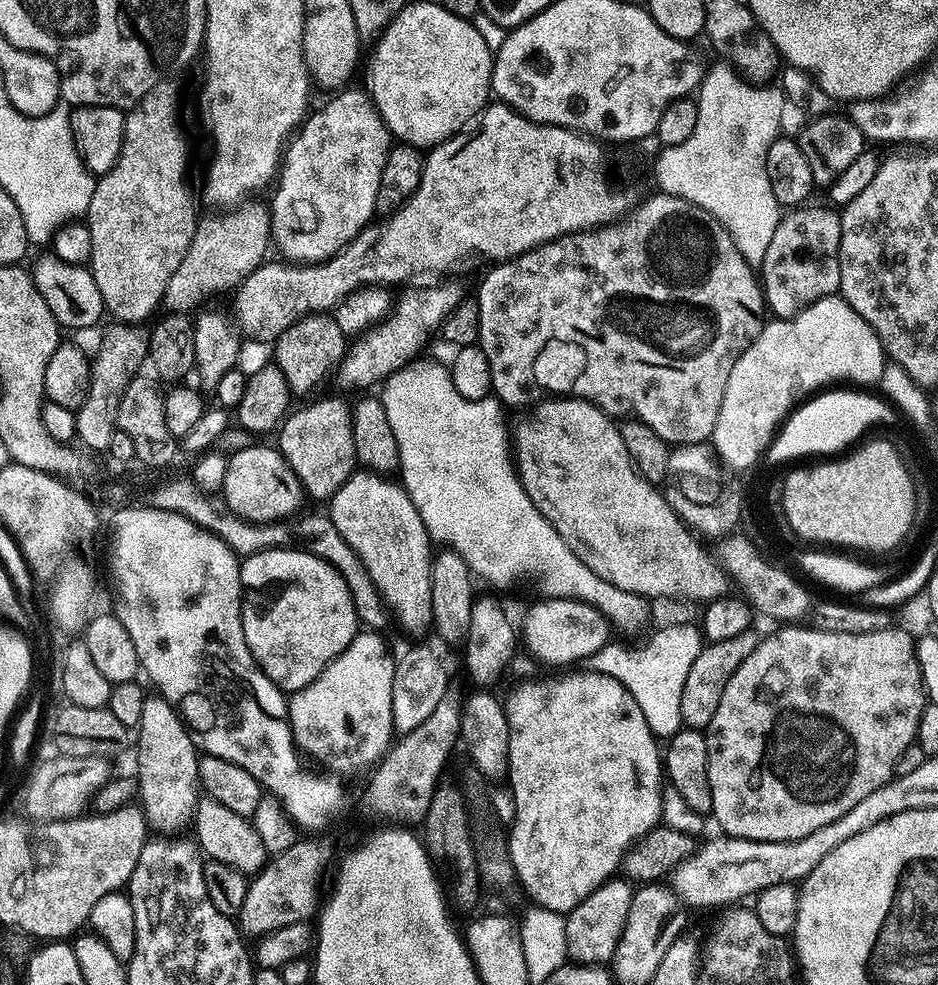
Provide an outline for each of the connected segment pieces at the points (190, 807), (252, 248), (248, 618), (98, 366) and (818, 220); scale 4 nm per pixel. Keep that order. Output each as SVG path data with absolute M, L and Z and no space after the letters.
M149 694L146 702L142 702L142 722L138 729L138 735L135 737L134 748L136 744L136 769L135 775L139 779L139 799L143 800L142 809L147 816L147 823L156 830L163 833L171 833L188 820L191 821L196 815L196 801L201 795L200 775L198 766L200 765L200 756L195 739L188 731L188 725L184 723L184 717L176 711L175 706L164 699L159 694Z
M256 202L249 206L241 207L231 214L214 214L210 220L201 219L196 226L196 233L190 242L190 250L186 250L186 258L182 258L182 266L178 266L178 270L174 270L174 274L170 278L170 282L166 286L166 294L163 303L169 309L175 312L191 313L193 310L199 309L200 304L207 296L214 292L222 292L226 288L235 289L244 283L244 279L253 272L254 269L265 263L266 256L264 254L270 248L272 240L272 217L269 209L262 205L256 205Z
M289 546L286 548L271 548L253 556L243 557L240 560L240 586L242 589L240 617L242 618L242 630L246 638L246 646L250 646L250 654L255 658L257 666L266 674L269 685L276 687L277 684L285 694L291 694L310 686L310 682L314 682L314 678L318 678L318 674L322 674L322 670L326 670L326 666L330 662L334 662L334 658L338 658L338 654L342 654L342 650L346 650L346 646L350 646L350 642L356 636L358 621L354 610L354 602L350 598L350 590L346 590L346 582L342 582L338 570L334 570L329 564L322 562L322 558L310 554L307 550L300 549L299 552L296 546Z
M112 326L104 336L104 345L100 353L91 361L92 377L90 378L90 394L86 394L86 402L78 409L76 414L76 440L89 453L107 453L110 438L117 429L118 402L122 402L122 394L132 377L141 371L140 363L146 360L146 340L139 336L137 329L132 326Z
M806 206L797 207L783 217L774 230L774 238L766 249L766 258L758 266L758 279L764 290L764 303L773 317L789 320L802 310L809 308L827 296L835 296L840 291L840 218L834 211L815 212Z

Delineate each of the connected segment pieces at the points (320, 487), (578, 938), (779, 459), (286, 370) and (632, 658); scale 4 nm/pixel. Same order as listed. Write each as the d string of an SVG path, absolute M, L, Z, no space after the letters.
M332 396L326 397L325 400L315 400L316 399L313 399L311 402L308 402L313 402L313 404L308 404L305 406L305 408L298 409L297 412L295 409L295 411L293 411L291 414L284 417L278 429L278 437L280 436L280 444L278 443L278 451L281 452L284 456L284 461L288 463L288 469L290 469L293 474L295 474L298 482L300 483L301 489L303 489L303 491L307 493L307 495L309 492L309 494L312 495L313 498L316 500L324 500L324 502L328 502L331 501L333 494L336 493L337 490L339 490L339 488L344 485L346 481L348 481L348 479L350 479L354 469L357 467L358 461L356 459L356 451L354 450L354 438L352 437L351 433L352 422L350 419L349 401L346 402L344 400L335 400L335 398Z
M613 878L594 890L584 901L566 916L566 942L568 955L577 964L607 965L614 950L618 950L618 938L626 926L626 914L630 914L630 902L634 888L627 879Z
M845 389L823 391L799 405L785 419L784 424L773 437L773 441L764 455L765 459L772 464L780 464L812 454L830 456L843 451L842 448L846 444L860 437L870 426L893 420L895 414L893 407L881 397L878 398L882 401L862 393L865 392L862 390Z
M317 314L294 322L290 330L286 330L274 341L274 348L276 348L275 367L280 368L292 396L311 397L313 395L311 392L331 372L333 375L339 369L340 361L343 360L346 351L346 338L342 330L338 330L335 315Z
M695 623L692 624L668 624L665 628L658 629L645 644L640 644L637 648L627 648L624 644L610 642L602 650L598 650L598 654L590 661L593 673L603 673L626 688L634 702L638 702L642 714L646 714L646 722L653 736L657 738L673 736L682 727L682 686L686 686L686 674L690 674L690 666L694 663L694 658L698 658L702 647L701 629Z

